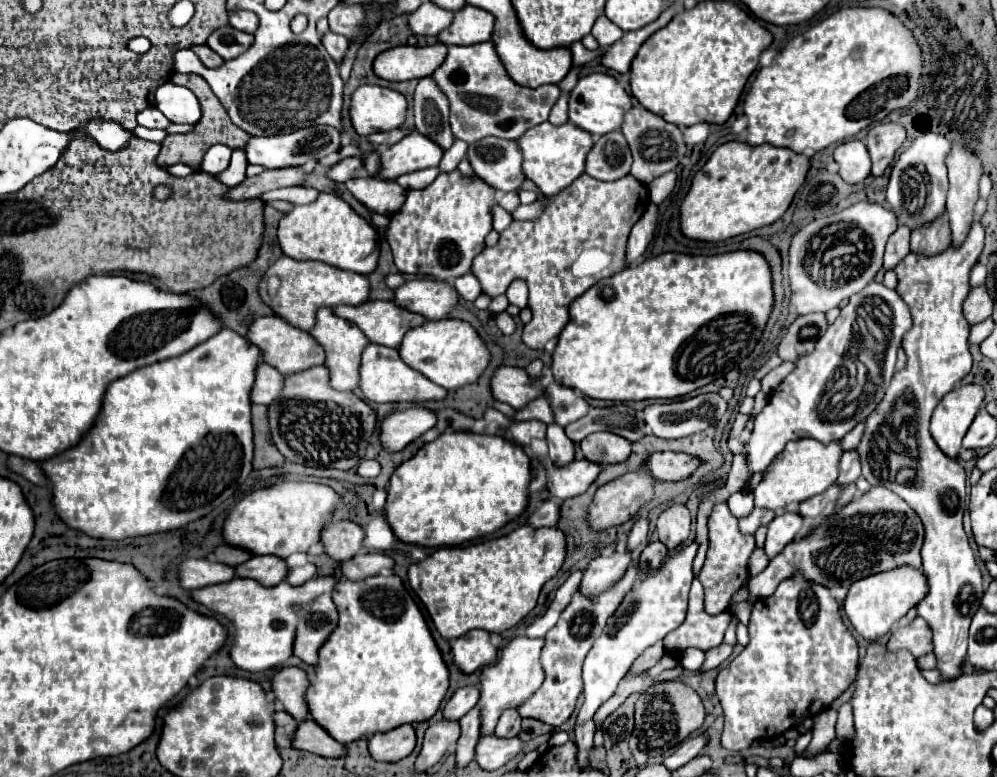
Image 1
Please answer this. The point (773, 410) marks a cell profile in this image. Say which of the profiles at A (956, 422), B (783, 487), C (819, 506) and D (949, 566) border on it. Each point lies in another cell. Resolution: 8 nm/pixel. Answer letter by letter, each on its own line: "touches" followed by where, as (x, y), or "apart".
A: apart
B: touches (799, 439)
C: apart
D: touches (908, 312)

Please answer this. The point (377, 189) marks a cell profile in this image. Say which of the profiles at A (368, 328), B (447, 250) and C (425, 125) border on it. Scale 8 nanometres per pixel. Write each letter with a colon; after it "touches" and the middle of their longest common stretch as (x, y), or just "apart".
A: apart
B: touches (401, 206)
C: apart

